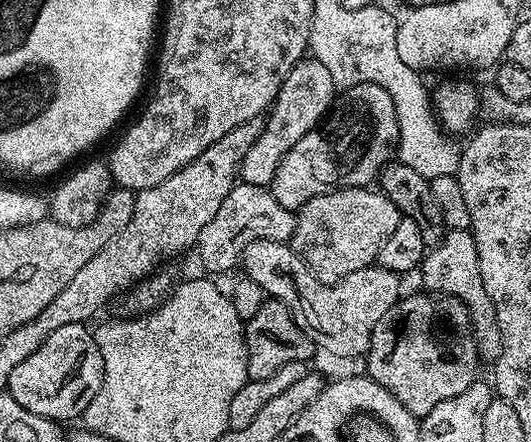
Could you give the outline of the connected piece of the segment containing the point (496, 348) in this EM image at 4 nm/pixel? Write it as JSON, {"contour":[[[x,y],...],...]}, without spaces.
{"contour":[[[471,230],[448,231],[438,246],[425,254],[422,264],[424,283],[429,292],[437,295],[453,295],[466,305],[472,314],[472,333],[476,341],[476,350],[481,360],[495,361],[502,353],[502,329],[498,325],[498,317],[494,313],[494,301],[490,301],[490,293],[486,293],[486,285],[482,285],[482,273],[478,263],[478,245],[474,241]]]}

